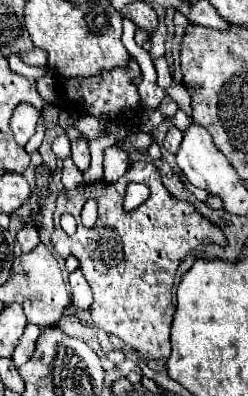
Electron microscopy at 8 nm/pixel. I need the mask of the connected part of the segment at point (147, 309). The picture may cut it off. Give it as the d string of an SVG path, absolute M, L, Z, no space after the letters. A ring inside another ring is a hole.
M145 160L131 162L127 176L115 184L95 182L75 190L61 190L53 218L55 230L51 234L51 244L59 256L65 258L73 254L79 258L79 268L93 290L89 312L95 326L107 334L119 336L125 344L149 358L167 358L171 354L169 332L175 314L175 306L171 304L175 270L199 244L227 246L227 238L219 226L203 218L193 204L175 200L163 186L159 170ZM129 182L143 182L151 188L151 196L133 212L123 210L123 196ZM89 198L99 202L99 218L93 228L85 228L80 217ZM65 212L73 214L77 221L73 236L65 234L59 226L59 218Z

